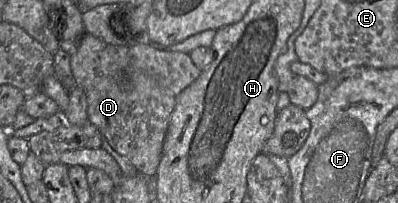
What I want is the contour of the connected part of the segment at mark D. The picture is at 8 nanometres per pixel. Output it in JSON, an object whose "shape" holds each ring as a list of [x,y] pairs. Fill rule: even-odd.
{"shape":[[[90,34],[82,38],[70,60],[75,86],[83,89],[86,95],[88,121],[100,131],[110,147],[127,158],[140,174],[154,177],[176,97],[160,88],[148,75],[140,75],[133,90],[121,89],[118,74],[129,62],[129,46],[112,45]]]}

